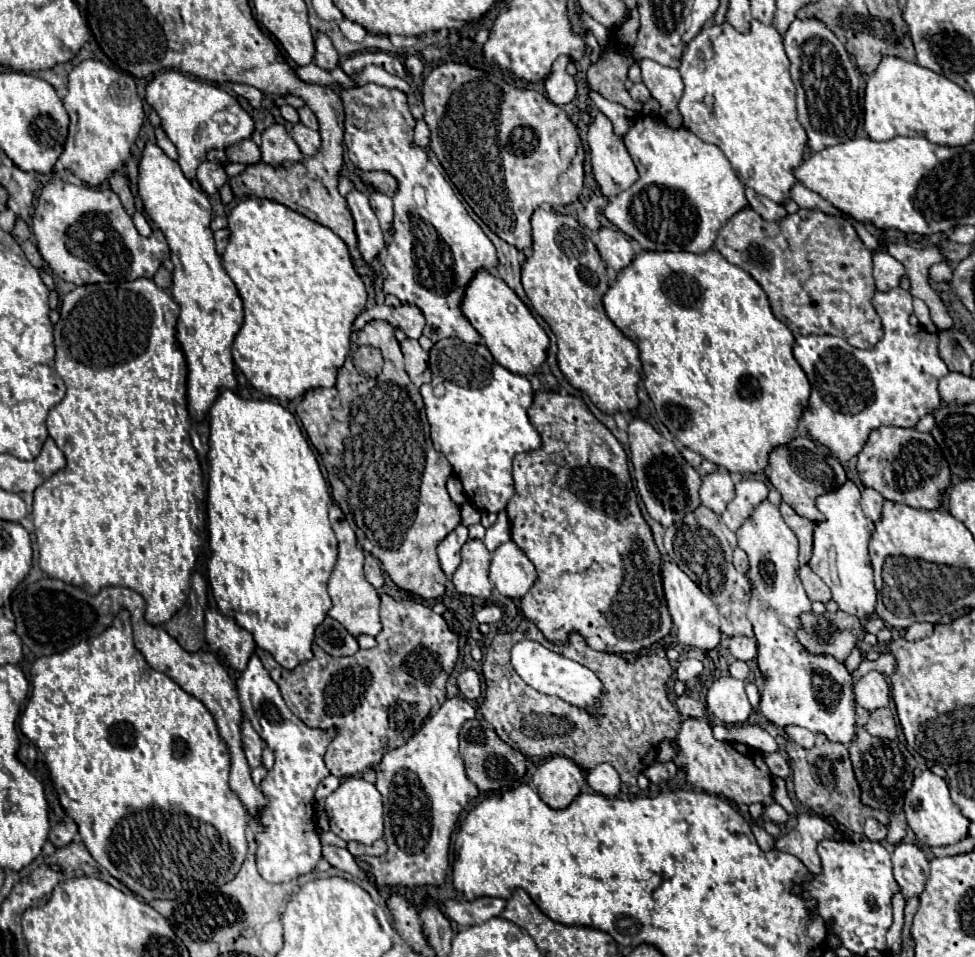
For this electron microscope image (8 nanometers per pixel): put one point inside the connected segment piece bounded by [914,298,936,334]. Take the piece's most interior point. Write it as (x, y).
(920, 309)

